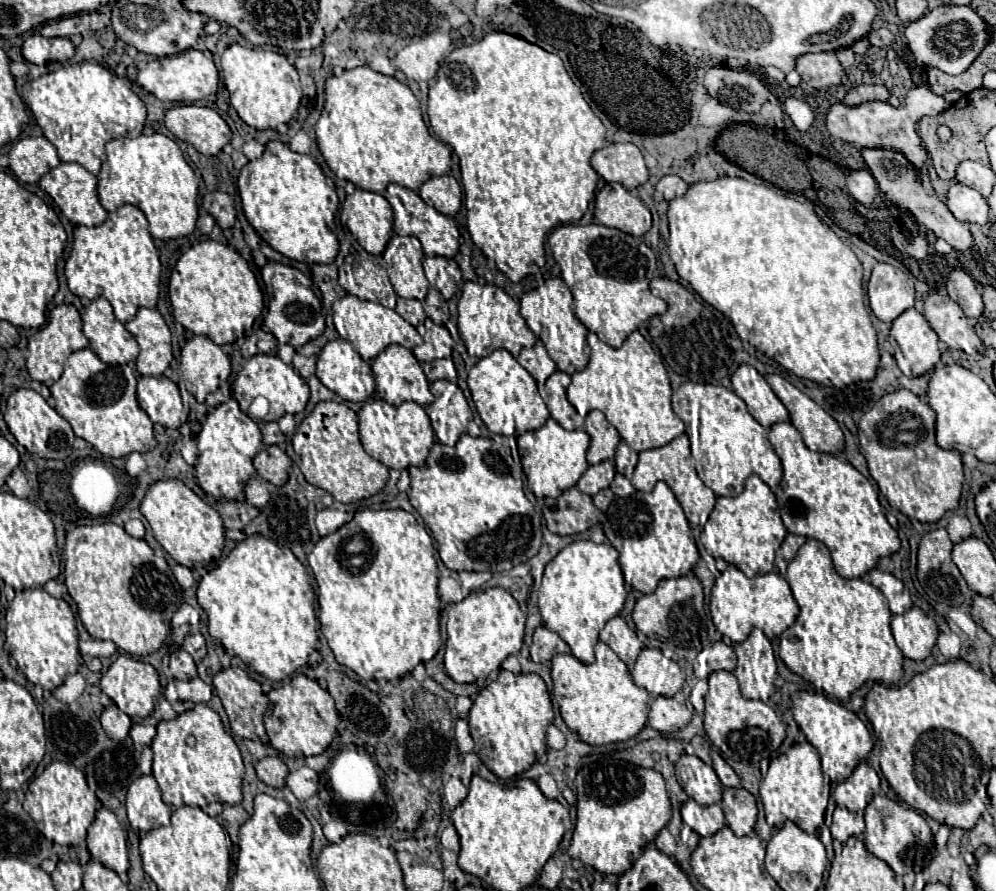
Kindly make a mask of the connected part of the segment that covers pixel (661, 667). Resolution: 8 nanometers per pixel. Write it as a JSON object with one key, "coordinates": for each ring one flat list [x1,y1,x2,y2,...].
{"coordinates":[[655,648,641,650,631,676,637,686,645,688,653,696,675,696,685,682,679,664,665,658,661,650]]}

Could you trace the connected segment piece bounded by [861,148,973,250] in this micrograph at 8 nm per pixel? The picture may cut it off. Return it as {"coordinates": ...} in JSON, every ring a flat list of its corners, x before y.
{"coordinates":[[861,148,861,156,867,162,873,178,879,184,879,190,885,194,887,200,891,200,893,204,909,210,921,226,925,226,937,238,943,238,945,242,949,242,955,250,967,250,967,248,973,246,973,236,969,232,969,224,959,222,949,212,945,202,939,200,935,190,921,182,919,170,905,158,905,154,901,154,897,150,887,150,887,148]]}

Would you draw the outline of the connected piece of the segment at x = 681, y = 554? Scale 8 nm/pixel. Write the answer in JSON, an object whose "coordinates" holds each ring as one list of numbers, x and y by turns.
{"coordinates":[[657,482,653,492,649,492,649,494,635,492,631,498,615,502,615,508,611,510,611,506,609,506,605,516,607,516,607,520,603,524,603,532,609,538,609,542,613,544,613,548,617,548,617,552,619,552,619,564,621,564,625,582,643,594,651,594,655,590,657,582,663,578,685,576,699,560,699,552,697,552,695,540,691,536,691,528,683,514,683,508,665,482]]}

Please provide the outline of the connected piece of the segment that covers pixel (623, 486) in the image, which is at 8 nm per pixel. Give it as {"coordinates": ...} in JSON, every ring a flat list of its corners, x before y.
{"coordinates":[[621,474,615,476,615,480,613,480,613,484,611,484,611,490,613,490,617,496,629,496,629,494,635,492,635,488,631,486,631,482,629,482,625,476,621,476]]}

